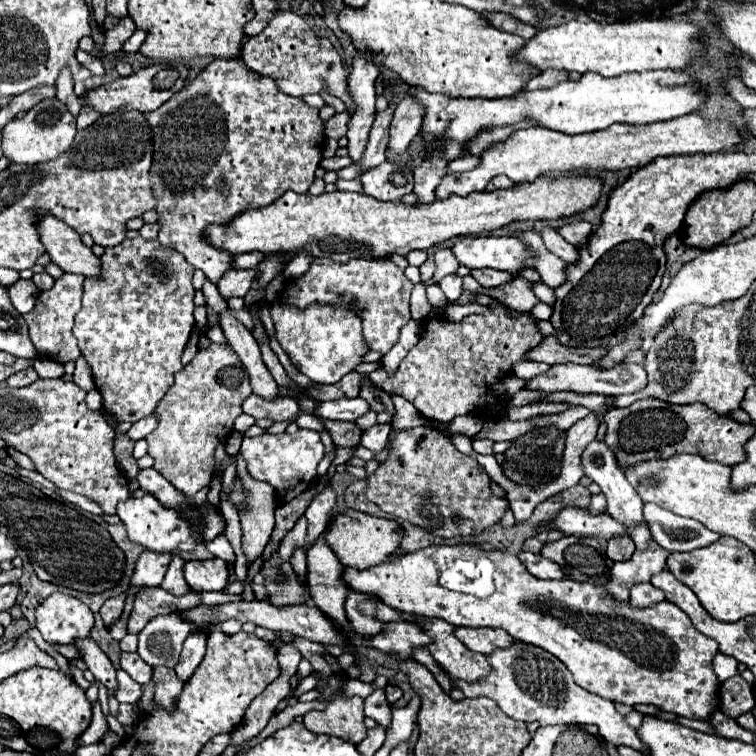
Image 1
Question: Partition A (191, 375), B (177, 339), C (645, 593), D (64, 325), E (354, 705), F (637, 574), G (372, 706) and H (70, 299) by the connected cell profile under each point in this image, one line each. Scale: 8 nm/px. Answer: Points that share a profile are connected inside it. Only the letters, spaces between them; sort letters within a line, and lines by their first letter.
A
B
C
D H
E
F
G

